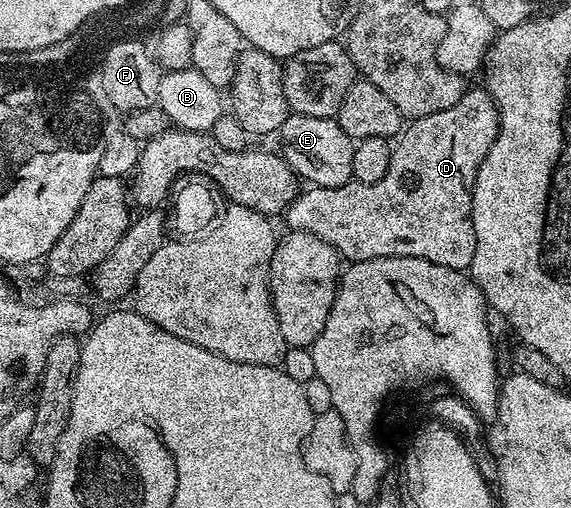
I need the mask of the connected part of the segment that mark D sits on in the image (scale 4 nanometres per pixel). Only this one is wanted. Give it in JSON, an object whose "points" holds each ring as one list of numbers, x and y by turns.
{"points":[[470,87,463,98,455,102,455,106,447,106,447,110,439,110,439,114,427,114,412,121,400,133,393,150,391,166,387,174,379,178,379,182,350,182,338,188,306,187,298,191,297,197,290,202,283,213,283,219,290,224,290,229,315,234,315,238,334,248,338,257,349,262,384,256,410,256,435,262,439,266,468,270,475,258,477,241,471,218,475,178,500,128,501,116,497,112,497,103,489,97,484,87]]}

